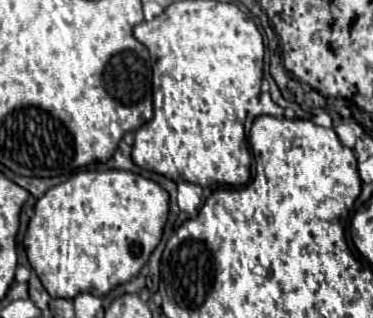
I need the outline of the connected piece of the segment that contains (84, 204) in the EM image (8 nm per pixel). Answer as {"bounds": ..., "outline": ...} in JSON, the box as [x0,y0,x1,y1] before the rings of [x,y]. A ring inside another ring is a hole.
{"bounds":[24,170,168,298],"outline":[[[82,170],[70,180],[50,188],[36,202],[24,236],[24,248],[30,266],[52,298],[74,298],[90,290],[94,296],[106,296],[116,286],[138,276],[162,238],[168,210],[168,192],[152,180],[122,170]]]}

